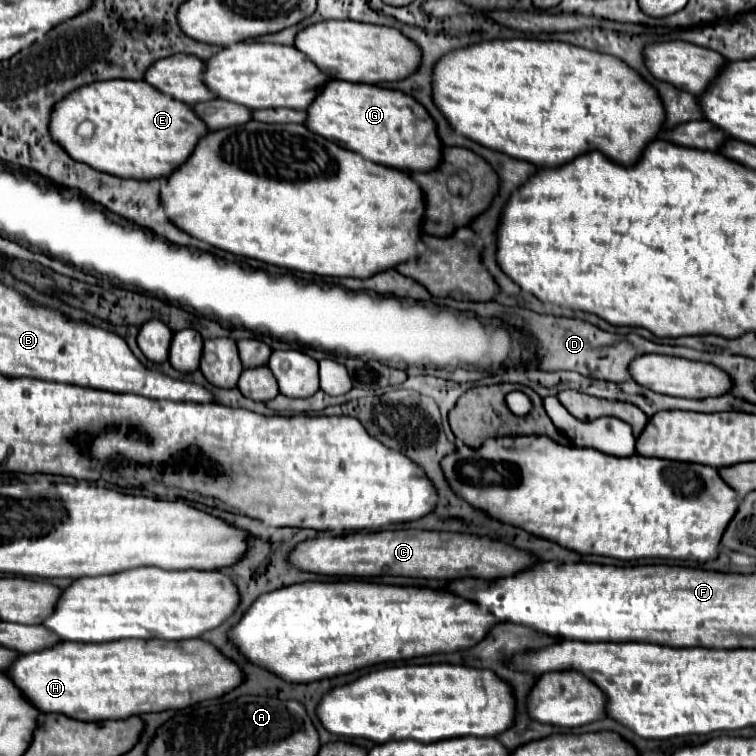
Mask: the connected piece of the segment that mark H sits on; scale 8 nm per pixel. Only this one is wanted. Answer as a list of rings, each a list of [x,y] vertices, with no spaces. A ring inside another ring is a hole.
[[[203,639],[187,641],[111,641],[111,643],[73,643],[63,641],[51,649],[21,655],[7,671],[23,695],[43,713],[65,713],[81,721],[125,719],[131,715],[159,713],[167,709],[185,709],[205,699],[217,699],[245,681],[235,661],[225,657],[215,645]]]

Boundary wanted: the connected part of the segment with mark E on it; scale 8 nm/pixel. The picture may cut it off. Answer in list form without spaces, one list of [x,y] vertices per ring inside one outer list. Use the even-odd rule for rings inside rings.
[[[113,79],[113,81],[97,81],[93,85],[79,87],[75,93],[69,93],[67,99],[57,103],[51,115],[51,135],[73,155],[73,159],[83,161],[97,171],[105,171],[117,177],[131,177],[131,179],[161,179],[169,177],[185,159],[189,159],[195,143],[203,135],[207,135],[207,125],[197,117],[191,105],[185,105],[155,87],[149,87],[145,81],[125,81],[125,79]],[[83,121],[91,121],[95,125],[95,133],[91,137],[77,135],[77,127]]]

